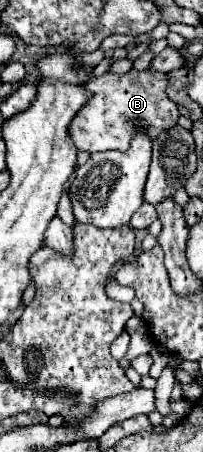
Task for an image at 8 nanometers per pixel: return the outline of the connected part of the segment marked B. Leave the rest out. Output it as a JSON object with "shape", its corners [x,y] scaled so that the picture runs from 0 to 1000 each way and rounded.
{"shape":[[[640,153],[611,166],[522,162],[493,170],[443,175],[414,188],[424,201],[453,206],[443,223],[404,232],[335,281],[335,299],[365,312],[384,334],[463,338],[463,334],[532,334],[532,330],[631,330],[640,308],[660,294],[719,294],[759,312],[759,303],[877,272],[887,246],[808,206],[818,197],[818,166],[808,162],[739,162]]]}

